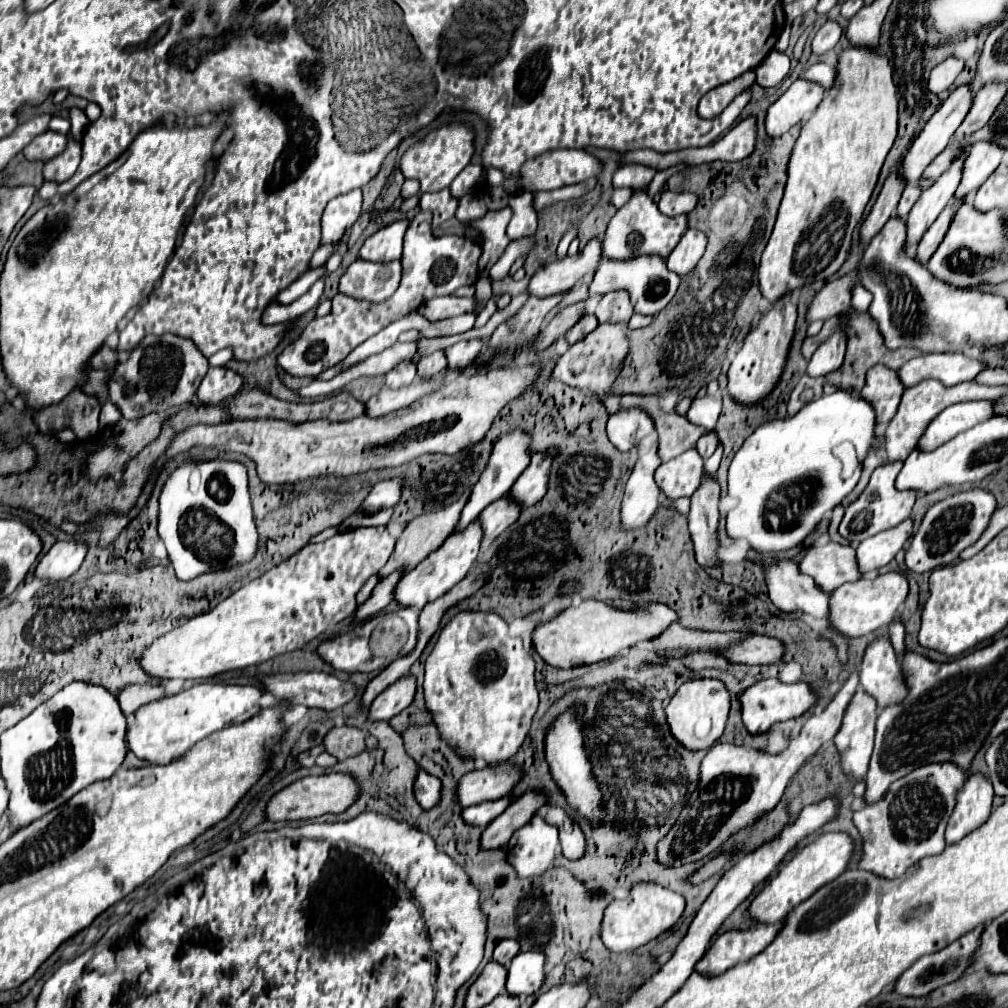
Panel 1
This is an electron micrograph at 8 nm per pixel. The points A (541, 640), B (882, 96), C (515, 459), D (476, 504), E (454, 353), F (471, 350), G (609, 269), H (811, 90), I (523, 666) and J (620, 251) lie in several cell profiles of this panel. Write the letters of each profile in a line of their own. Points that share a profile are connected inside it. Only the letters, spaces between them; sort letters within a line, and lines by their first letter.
A
B
C D
E F
G
H
I
J

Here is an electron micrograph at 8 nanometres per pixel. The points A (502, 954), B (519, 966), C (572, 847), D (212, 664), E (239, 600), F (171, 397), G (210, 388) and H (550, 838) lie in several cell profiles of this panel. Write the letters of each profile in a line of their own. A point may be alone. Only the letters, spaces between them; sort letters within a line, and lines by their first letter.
A
B
C
D E
F
G
H

